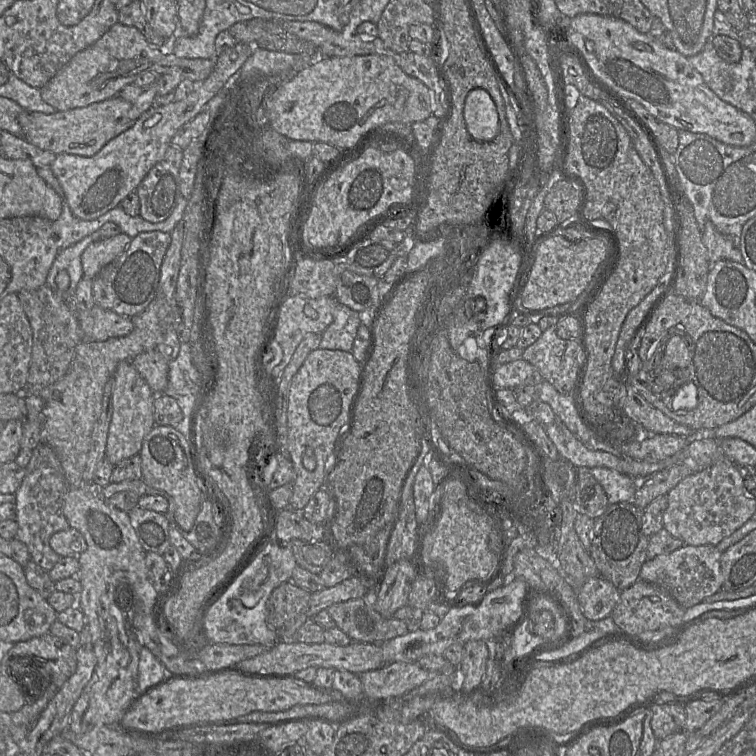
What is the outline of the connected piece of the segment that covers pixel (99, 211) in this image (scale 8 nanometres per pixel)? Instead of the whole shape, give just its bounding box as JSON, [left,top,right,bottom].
[50,43,253,221]

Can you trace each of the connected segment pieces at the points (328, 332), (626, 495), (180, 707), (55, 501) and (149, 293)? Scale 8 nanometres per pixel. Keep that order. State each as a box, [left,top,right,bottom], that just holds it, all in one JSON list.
[[319,301,362,352],[590,467,640,504],[117,673,332,734],[15,444,70,572],[93,232,171,318]]

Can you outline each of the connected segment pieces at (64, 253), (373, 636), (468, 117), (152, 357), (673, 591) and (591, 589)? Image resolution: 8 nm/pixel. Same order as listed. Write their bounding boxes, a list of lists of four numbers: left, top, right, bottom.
[[47,230,101,297],[327,588,409,644],[464,89,499,142],[132,349,169,394],[639,545,723,609],[576,576,620,621]]

